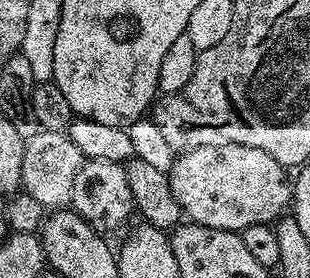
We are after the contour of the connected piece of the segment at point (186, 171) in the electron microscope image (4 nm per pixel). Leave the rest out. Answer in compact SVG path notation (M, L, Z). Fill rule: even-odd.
M243 144L222 146L197 146L193 150L178 153L169 169L169 184L182 215L190 222L198 222L207 228L236 230L251 228L251 224L273 224L290 209L293 200L291 178L286 167L277 163L267 152L259 148L247 148Z

